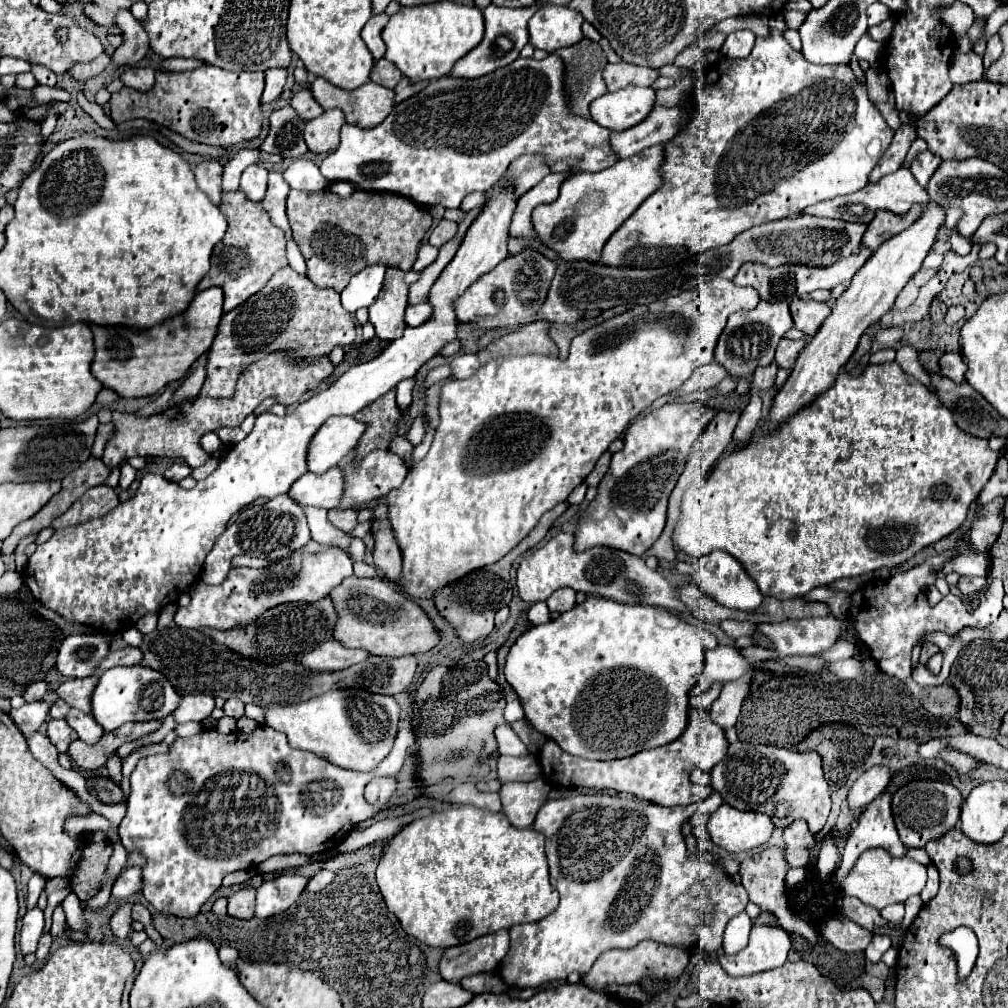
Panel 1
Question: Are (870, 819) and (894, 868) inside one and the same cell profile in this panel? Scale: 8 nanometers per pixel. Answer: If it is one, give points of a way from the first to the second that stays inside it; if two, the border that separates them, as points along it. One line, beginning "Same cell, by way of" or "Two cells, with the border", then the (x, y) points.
Two cells, with the border (844, 890), (845, 877), (853, 868), (861, 853), (869, 849), (879, 848), (884, 849), (884, 852), (889, 853), (893, 857), (901, 858), (906, 856)

